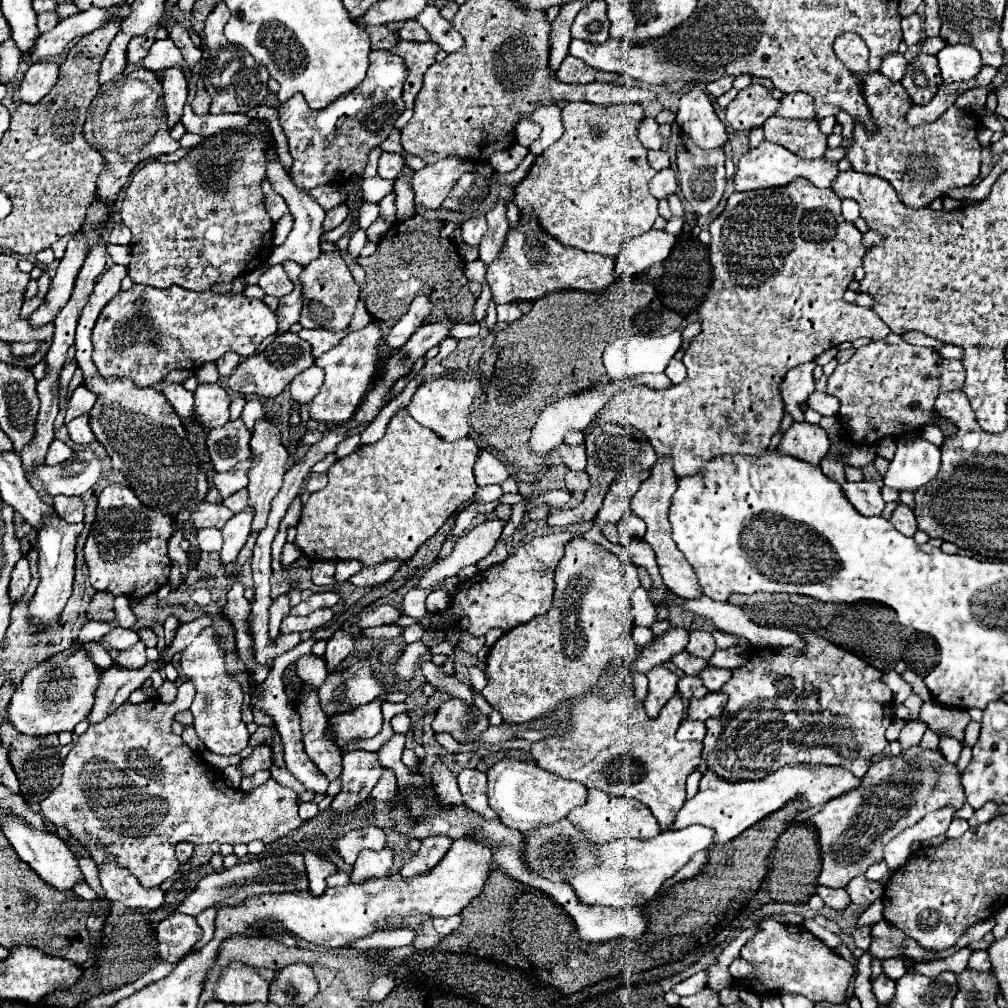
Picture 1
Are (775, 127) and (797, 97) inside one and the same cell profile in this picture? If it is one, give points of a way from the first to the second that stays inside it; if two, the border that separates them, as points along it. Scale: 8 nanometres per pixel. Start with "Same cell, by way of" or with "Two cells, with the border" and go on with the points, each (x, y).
Two cells, with the border (777, 115), (780, 115), (782, 118), (787, 119), (817, 119)

